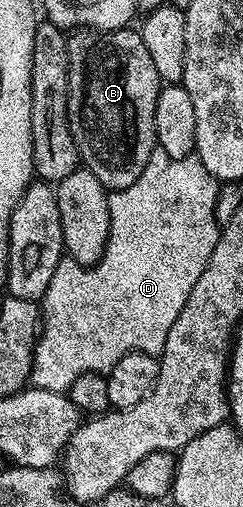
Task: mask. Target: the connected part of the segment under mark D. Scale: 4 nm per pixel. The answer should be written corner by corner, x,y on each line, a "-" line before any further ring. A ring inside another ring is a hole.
156,150
156,151
154,151
154,152
152,152
152,153
151,153
151,157
150,157
150,158
149,158
149,162
145,162
145,170
141,170
141,178
137,178
137,182
133,182
133,186
129,186
129,187
128,187
128,188
120,188
120,189
118,189
118,190
115,190
115,191
112,191
112,192
111,192
111,193
110,193
110,195
108,195
108,198
107,198
107,205
108,205
108,206
109,206
109,238
108,238
108,239
107,239
107,245
106,245
106,246
105,246
105,250
104,250
104,251
103,251
103,257
102,257
102,258
100,258
100,259
99,259
99,263
98,263
98,264
96,264
96,265
94,265
94,266
84,266
84,265
81,265
81,264
78,264
78,263
77,263
77,261
75,261
75,260
73,260
73,259
70,259
70,258
65,258
65,259
63,259
63,261
61,261
61,262
60,262
60,264
59,264
59,265
58,265
58,266
57,266
57,270
53,270
53,279
52,279
52,280
51,280
51,281
49,281
49,290
45,290
45,294
44,294
44,295
43,295
43,299
42,299
42,301
41,301
41,331
40,331
40,333
39,333
39,335
38,335
38,337
37,337
37,343
36,343
36,345
35,345
35,357
34,357
34,358
33,358
33,360
32,360
32,362
31,362
31,377
30,377
30,379
29,379
29,380
30,380
30,383
31,383
31,384
32,384
32,385
34,385
34,387
37,387
37,388
48,388
48,389
49,389
49,390
53,390
53,391
54,391
54,392
62,392
62,393
66,393
66,391
67,391
67,389
68,389
68,388
71,388
71,387
72,387
72,386
73,386
73,382
74,382
74,381
75,381
75,380
76,380
76,379
77,379
77,378
81,378
81,374
85,374
85,373
86,373
86,372
98,372
98,373
100,373
100,374
106,374
106,373
108,373
108,372
110,372
110,370
111,370
111,368
112,368
112,367
113,367
113,366
117,366
117,362
118,362
118,361
119,361
119,360
120,360
120,359
121,359
121,357
122,357
122,356
123,356
123,355
125,355
125,353
127,353
127,352
144,352
144,353
145,353
145,354
149,354
149,355
150,355
150,356
154,356
154,357
156,357
156,358
158,358
158,357
160,357
160,356
162,356
162,355
163,355
163,347
164,347
164,346
165,346
165,338
169,338
169,330
170,330
170,329
171,329
171,328
172,328
172,326
173,326
173,322
177,322
177,314
181,314
181,306
185,306
185,298
189,298
189,290
193,290
193,286
197,286
197,278
201,278
201,274
202,274
202,273
203,273
203,271
204,271
204,270
205,270
205,266
206,266
206,265
207,265
207,260
208,260
208,258
209,258
209,257
211,257
211,255
212,255
212,254
213,254
213,250
214,250
214,249
215,249
215,240
214,240
214,239
211,239
211,238
215,238
215,237
218,237
218,235
219,235
219,233
220,233
220,231
221,231
221,224
220,224
220,221
218,221
218,220
216,220
216,218
215,218
215,203
216,203
216,202
217,202
217,194
218,194
218,193
219,193
219,184
218,184
218,183
217,183
217,181
216,181
216,179
215,179
215,177
213,177
213,176
211,176
211,175
210,175
210,174
209,174
209,170
205,170
205,166
204,166
204,165
203,165
203,163
201,163
201,161
199,161
199,159
197,159
197,158
196,158
196,157
195,157
195,156
194,156
194,155
189,155
189,156
186,156
186,157
185,157
185,158
181,158
181,159
180,159
180,160
169,160
169,159
167,159
167,155
165,155
165,153
164,153
164,152
160,152
160,151
158,151
158,150
-
198,232
208,232
208,234
209,234
209,235
211,235
211,238
209,238
209,240
207,240
207,241
205,241
205,242
204,242
204,244
203,244
203,245
201,245
201,246
200,246
200,248
199,248
199,253
197,253
197,254
196,254
196,256
195,256
195,252
194,252
194,248
195,248
195,244
194,244
194,240
195,240
195,235
197,235
197,234
198,234

